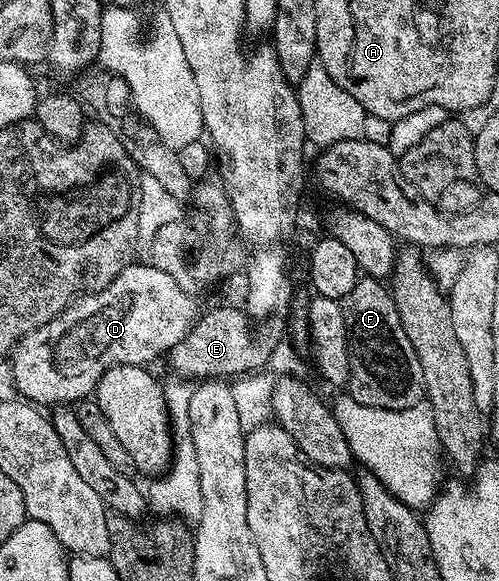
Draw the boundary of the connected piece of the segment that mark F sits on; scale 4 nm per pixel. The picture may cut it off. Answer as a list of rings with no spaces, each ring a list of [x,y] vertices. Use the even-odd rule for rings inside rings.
[[[360,278],[355,281],[355,288],[343,296],[341,303],[345,318],[347,353],[349,354],[349,378],[345,385],[346,395],[354,398],[361,406],[373,406],[398,412],[420,403],[425,396],[421,362],[417,362],[413,342],[409,342],[409,338],[405,338],[405,330],[401,326],[401,318],[397,314],[395,301],[391,299],[390,291],[380,281]]]

